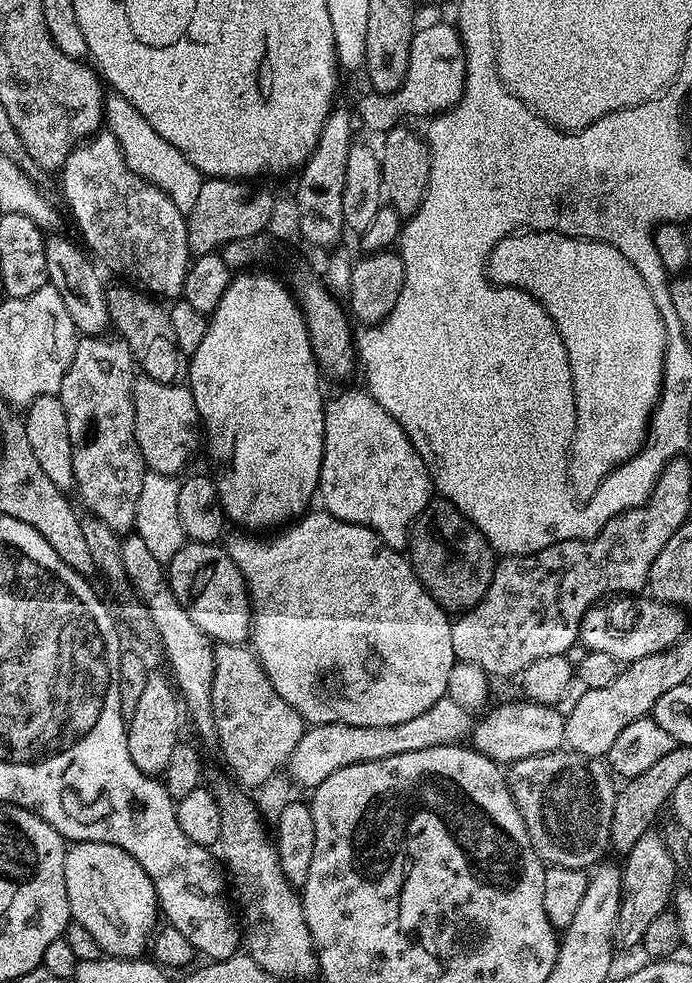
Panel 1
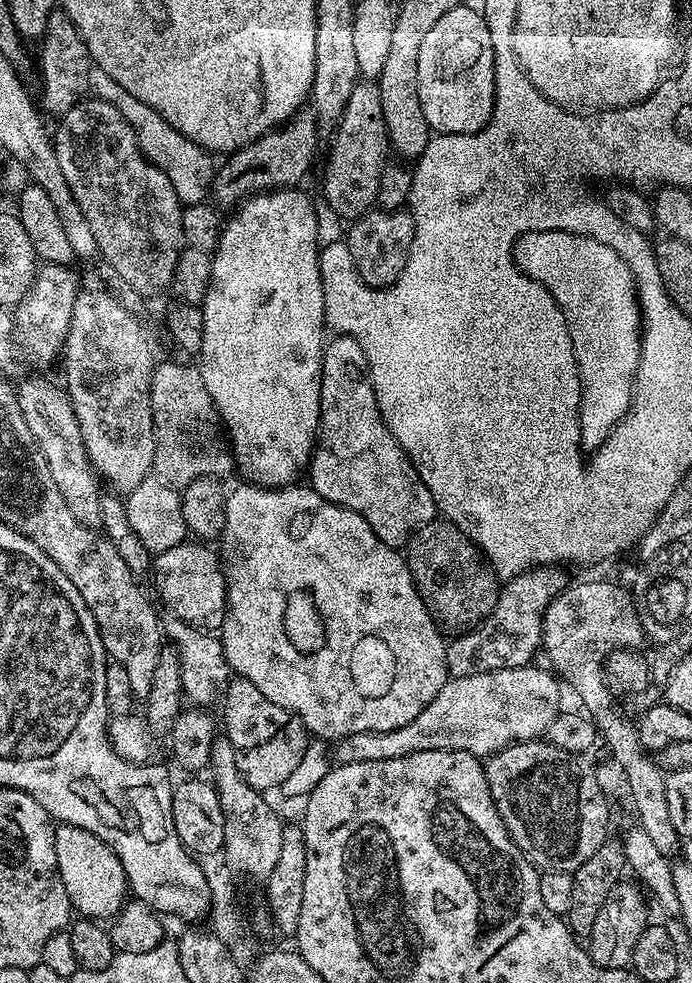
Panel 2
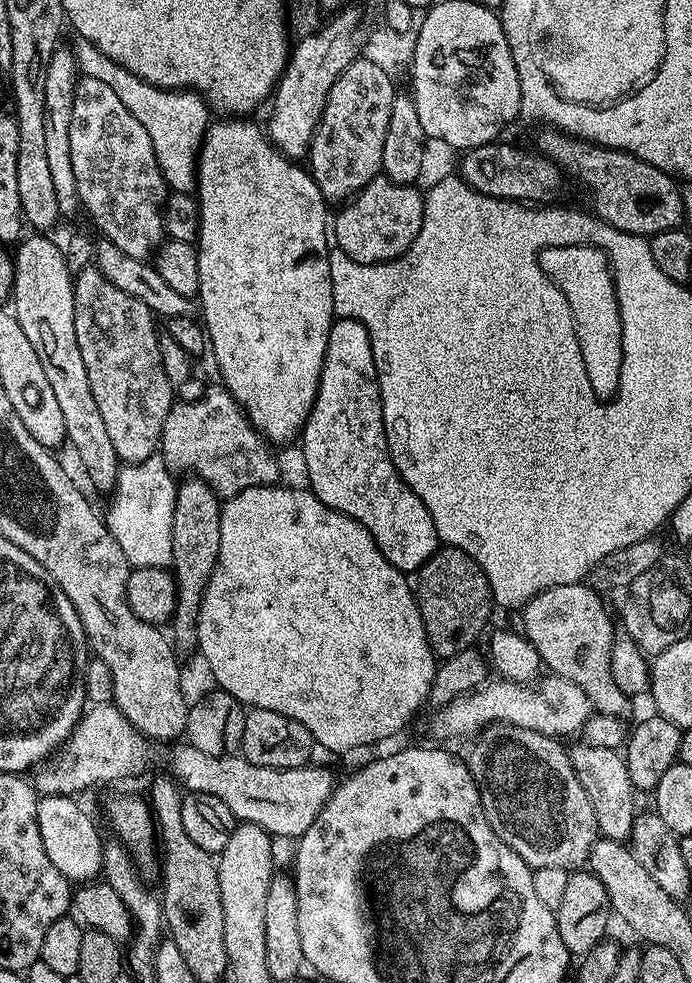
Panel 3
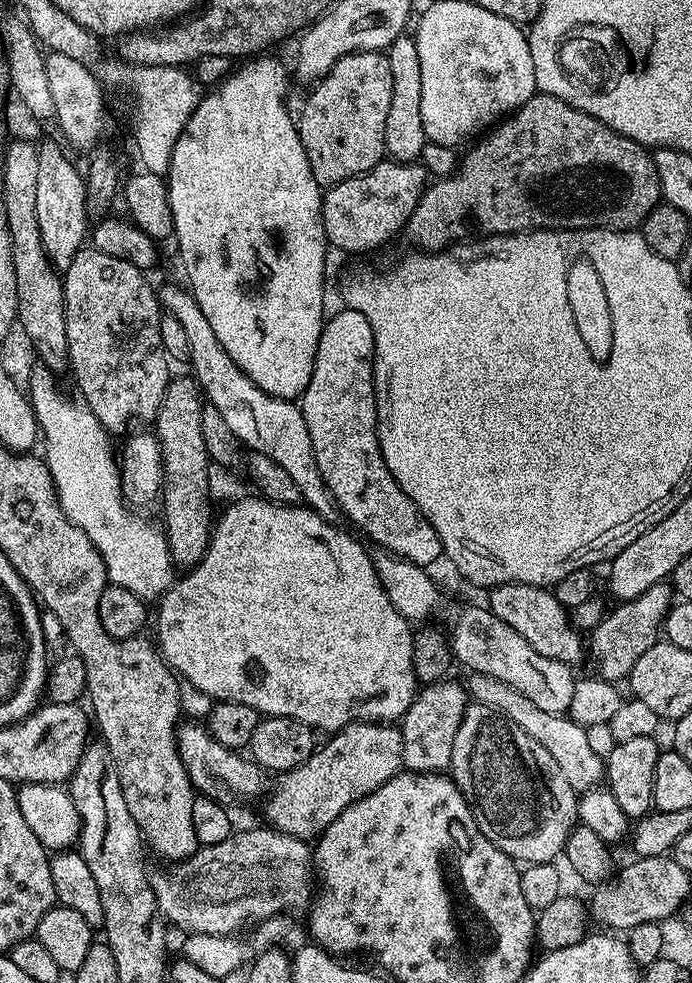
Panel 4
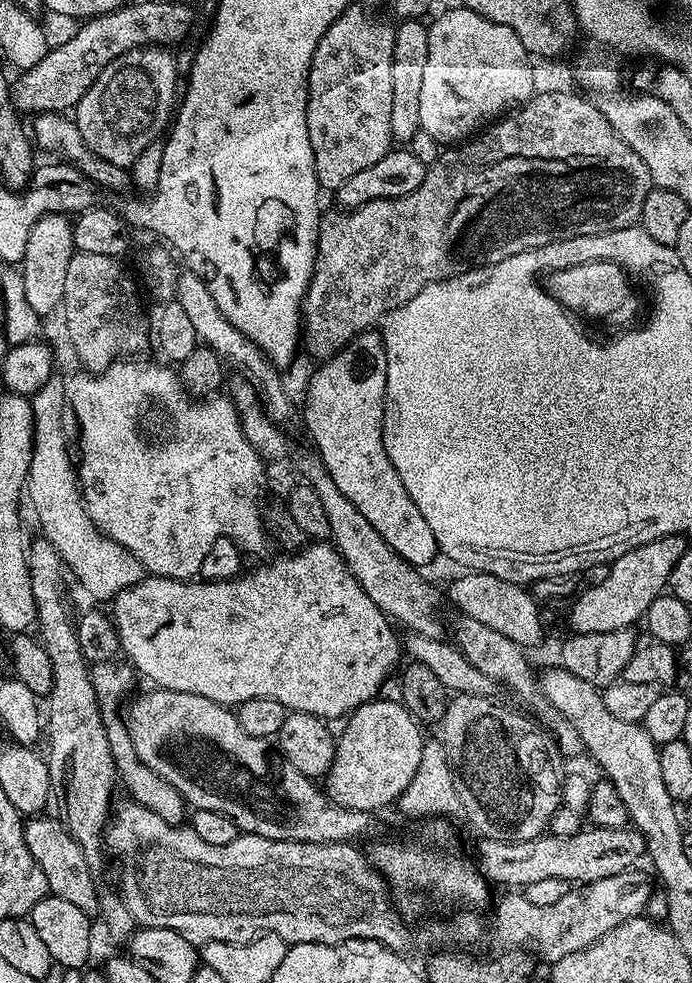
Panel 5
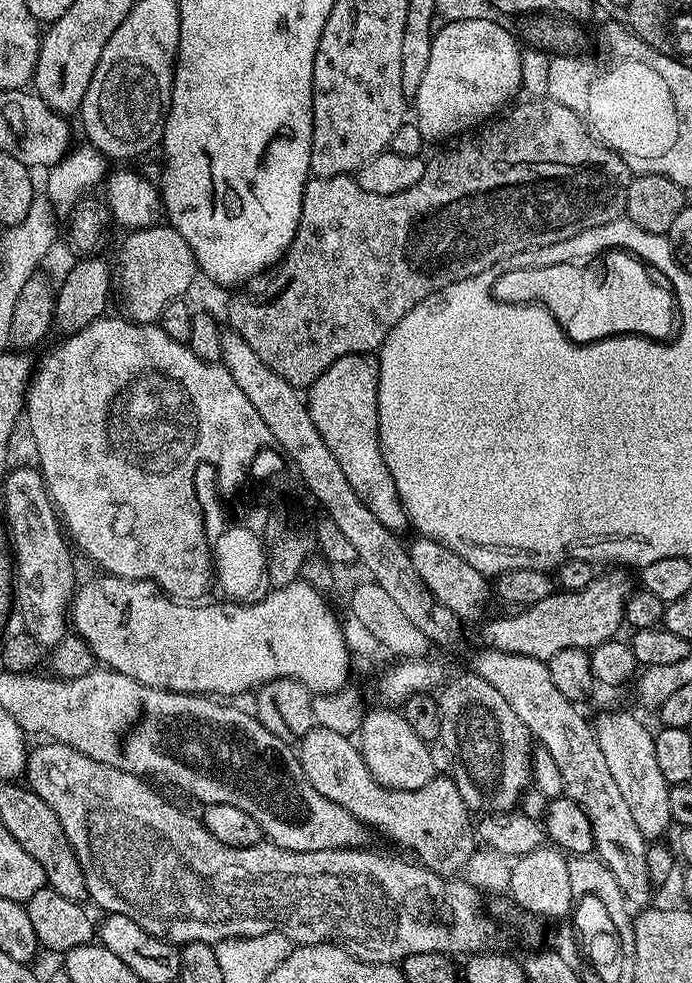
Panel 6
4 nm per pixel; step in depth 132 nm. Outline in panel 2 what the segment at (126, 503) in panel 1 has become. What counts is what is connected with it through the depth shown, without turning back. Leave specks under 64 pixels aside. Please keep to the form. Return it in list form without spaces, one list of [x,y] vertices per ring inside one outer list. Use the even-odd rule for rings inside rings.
[[[77,291],[62,349],[62,384],[72,403],[78,430],[82,430],[86,454],[97,477],[116,494],[127,494],[142,486],[154,462],[156,443],[150,406],[154,359],[139,322],[106,291]]]

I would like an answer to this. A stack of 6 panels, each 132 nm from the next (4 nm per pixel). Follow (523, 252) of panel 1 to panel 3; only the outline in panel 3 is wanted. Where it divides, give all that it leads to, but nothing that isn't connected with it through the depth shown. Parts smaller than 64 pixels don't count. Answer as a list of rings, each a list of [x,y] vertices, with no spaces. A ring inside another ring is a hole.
[[[571,244],[570,246],[550,246],[540,251],[540,265],[542,270],[551,280],[558,286],[558,290],[562,290],[562,294],[566,298],[566,302],[570,302],[570,310],[572,317],[576,323],[576,333],[578,334],[578,346],[582,350],[582,362],[586,366],[586,378],[590,378],[590,386],[594,390],[596,397],[602,401],[607,401],[615,396],[618,386],[620,385],[620,371],[622,370],[622,330],[624,329],[624,320],[622,319],[622,304],[618,299],[618,293],[614,282],[612,281],[612,268],[608,265],[608,256],[601,248],[591,248],[589,244]]]

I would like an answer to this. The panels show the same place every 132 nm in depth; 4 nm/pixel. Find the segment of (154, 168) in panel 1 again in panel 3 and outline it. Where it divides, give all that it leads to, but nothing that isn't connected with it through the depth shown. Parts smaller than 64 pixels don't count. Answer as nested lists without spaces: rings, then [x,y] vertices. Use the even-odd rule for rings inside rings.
[[[77,39],[75,43],[71,45],[71,50],[76,56],[77,69],[84,76],[106,82],[118,94],[119,101],[142,122],[150,134],[154,155],[167,187],[172,192],[191,193],[196,188],[196,161],[200,159],[204,135],[210,127],[210,109],[204,97],[191,90],[169,90],[154,86],[138,78],[138,74],[130,74],[126,66],[118,66],[114,58],[106,58],[98,46],[82,39]]]

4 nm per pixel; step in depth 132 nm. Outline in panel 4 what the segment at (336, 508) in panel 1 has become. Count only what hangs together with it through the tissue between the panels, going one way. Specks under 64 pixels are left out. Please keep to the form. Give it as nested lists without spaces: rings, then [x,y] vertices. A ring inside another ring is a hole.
[[[347,306],[341,309],[325,319],[314,374],[298,400],[313,442],[317,468],[336,499],[336,507],[377,544],[377,549],[429,566],[442,556],[438,534],[390,474],[378,442],[372,373],[372,363],[376,361],[374,330],[370,330],[366,314]]]

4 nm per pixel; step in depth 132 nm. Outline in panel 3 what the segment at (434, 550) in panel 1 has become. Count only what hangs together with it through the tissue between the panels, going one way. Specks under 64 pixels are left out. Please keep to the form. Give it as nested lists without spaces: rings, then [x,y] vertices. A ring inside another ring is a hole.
[[[441,547],[415,573],[414,591],[426,638],[440,660],[448,660],[454,654],[466,651],[477,643],[475,640],[480,635],[485,635],[484,627],[494,613],[492,591],[486,574],[470,554],[457,548]]]

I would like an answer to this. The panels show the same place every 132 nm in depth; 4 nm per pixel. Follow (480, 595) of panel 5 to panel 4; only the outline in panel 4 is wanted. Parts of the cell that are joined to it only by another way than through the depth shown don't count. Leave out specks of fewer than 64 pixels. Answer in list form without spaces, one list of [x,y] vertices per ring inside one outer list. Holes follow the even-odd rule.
[[[497,584],[487,593],[488,611],[494,613],[506,626],[514,626],[538,654],[546,654],[546,658],[554,658],[569,666],[576,666],[586,656],[586,640],[576,633],[574,625],[568,621],[569,613],[558,602],[553,591],[535,584]]]

